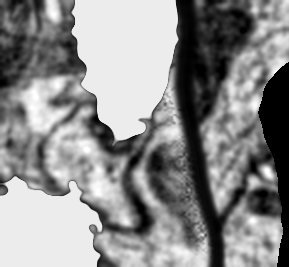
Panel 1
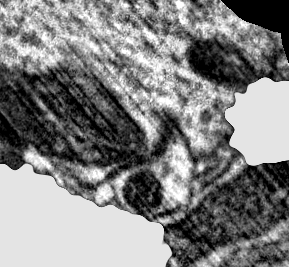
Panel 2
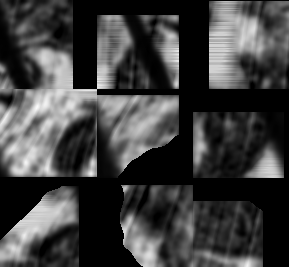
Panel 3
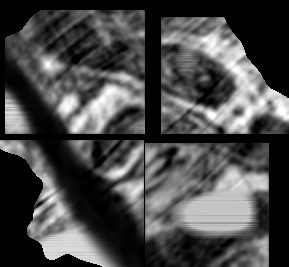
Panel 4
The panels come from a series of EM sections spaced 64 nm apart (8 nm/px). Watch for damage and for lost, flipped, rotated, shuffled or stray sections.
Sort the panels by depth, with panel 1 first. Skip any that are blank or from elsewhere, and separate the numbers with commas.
1, 4, 2, 3

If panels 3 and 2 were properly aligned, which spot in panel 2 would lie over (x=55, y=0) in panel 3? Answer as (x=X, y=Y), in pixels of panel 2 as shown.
(x=208, y=248)

